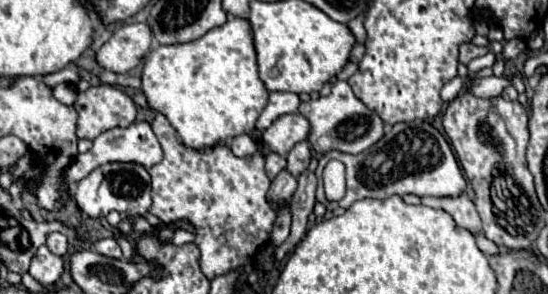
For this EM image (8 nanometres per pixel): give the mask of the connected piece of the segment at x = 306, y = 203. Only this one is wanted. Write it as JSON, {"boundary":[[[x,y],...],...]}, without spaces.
{"boundary":[[[305,170],[301,176],[299,176],[299,186],[291,198],[291,234],[289,238],[275,250],[275,258],[277,260],[283,260],[287,254],[293,252],[293,248],[303,240],[305,232],[307,232],[307,222],[309,222],[309,216],[313,212],[313,206],[315,206],[315,186],[317,186],[317,178],[313,172]]]}

